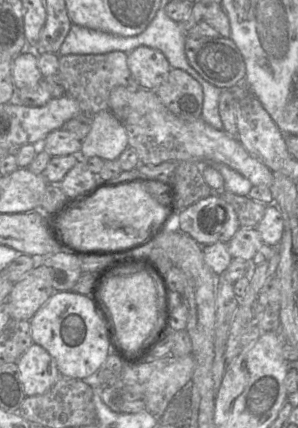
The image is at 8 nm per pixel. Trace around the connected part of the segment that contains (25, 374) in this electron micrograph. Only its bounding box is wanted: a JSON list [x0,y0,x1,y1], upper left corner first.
[17,343,60,396]

